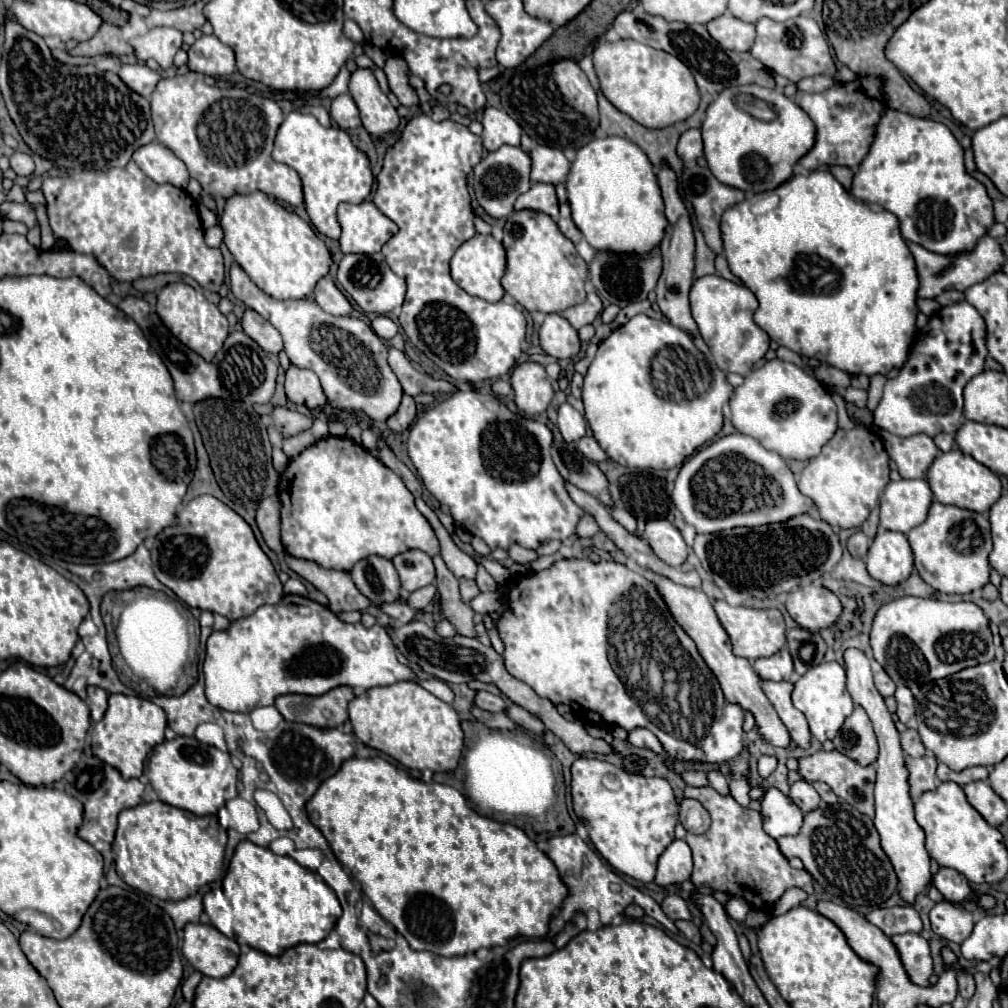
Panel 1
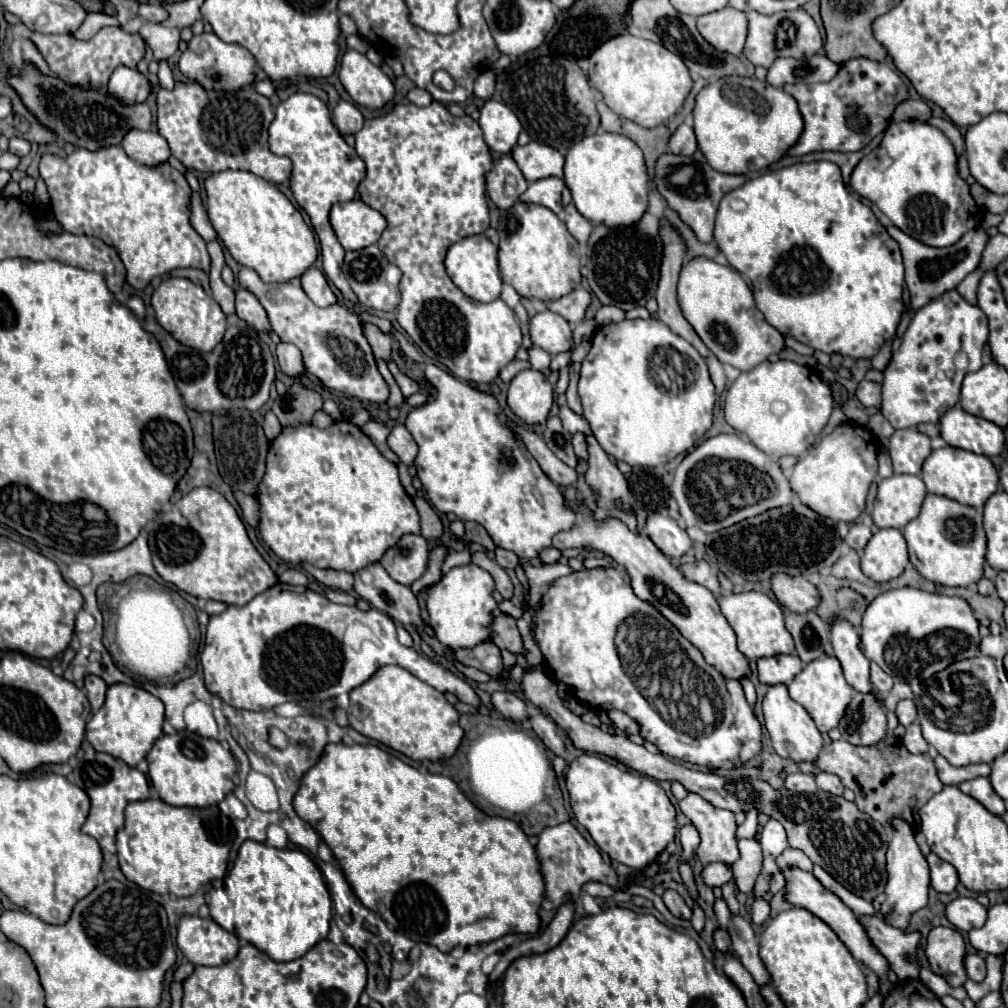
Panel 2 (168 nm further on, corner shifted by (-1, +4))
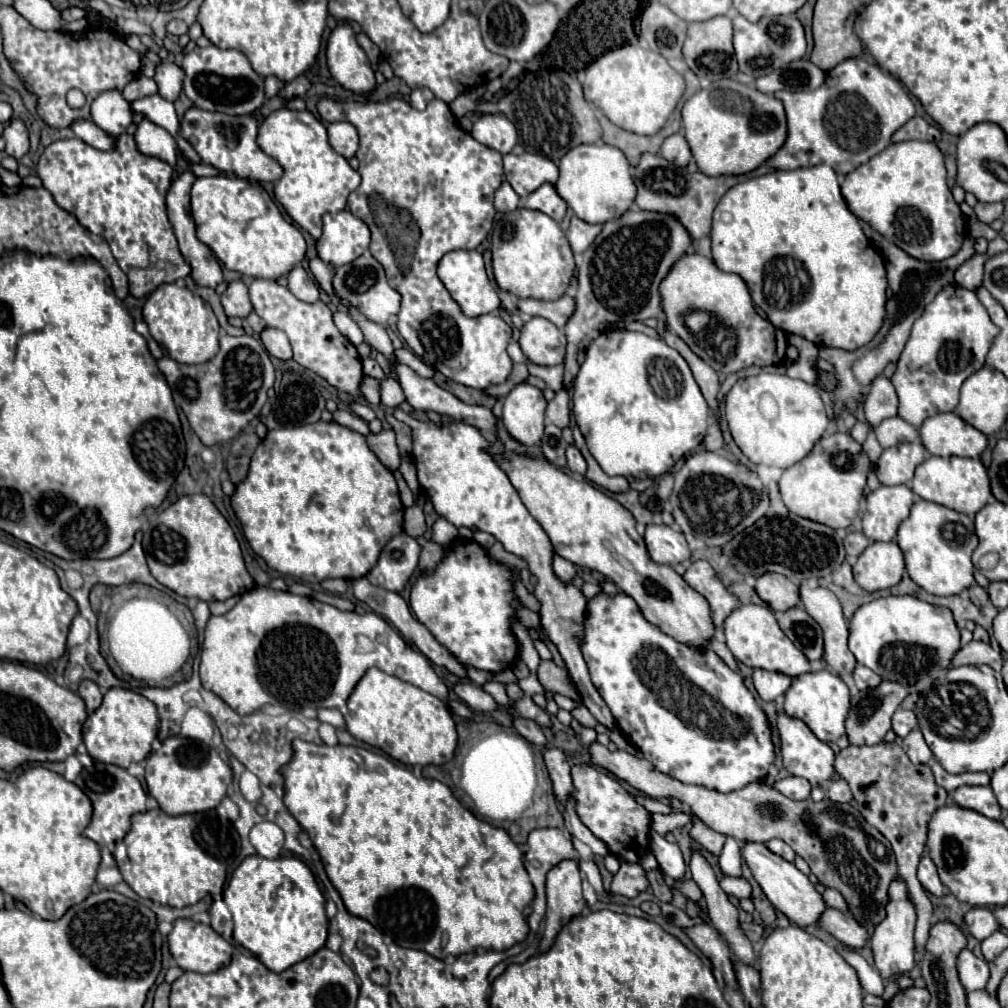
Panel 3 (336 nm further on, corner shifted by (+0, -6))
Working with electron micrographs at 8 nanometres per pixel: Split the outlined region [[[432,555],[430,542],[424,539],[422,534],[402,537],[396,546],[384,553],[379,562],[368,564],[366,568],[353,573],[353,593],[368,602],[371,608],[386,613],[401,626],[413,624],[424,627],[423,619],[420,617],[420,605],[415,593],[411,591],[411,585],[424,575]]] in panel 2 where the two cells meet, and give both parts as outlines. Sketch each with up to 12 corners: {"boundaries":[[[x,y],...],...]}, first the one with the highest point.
{"boundaries":[[[410,534],[379,562],[394,581],[411,586],[432,555],[422,534]],[[380,562],[354,572],[354,595],[401,626],[424,627],[411,586]]]}

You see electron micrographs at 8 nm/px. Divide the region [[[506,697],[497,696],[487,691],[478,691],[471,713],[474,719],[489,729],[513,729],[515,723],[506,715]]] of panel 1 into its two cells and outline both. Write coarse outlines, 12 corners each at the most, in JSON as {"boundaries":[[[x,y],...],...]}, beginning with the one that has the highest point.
{"boundaries":[[[478,691],[474,705],[490,713],[506,712],[506,697]],[[473,705],[476,721],[489,729],[505,730],[515,727],[506,712],[490,713]]]}

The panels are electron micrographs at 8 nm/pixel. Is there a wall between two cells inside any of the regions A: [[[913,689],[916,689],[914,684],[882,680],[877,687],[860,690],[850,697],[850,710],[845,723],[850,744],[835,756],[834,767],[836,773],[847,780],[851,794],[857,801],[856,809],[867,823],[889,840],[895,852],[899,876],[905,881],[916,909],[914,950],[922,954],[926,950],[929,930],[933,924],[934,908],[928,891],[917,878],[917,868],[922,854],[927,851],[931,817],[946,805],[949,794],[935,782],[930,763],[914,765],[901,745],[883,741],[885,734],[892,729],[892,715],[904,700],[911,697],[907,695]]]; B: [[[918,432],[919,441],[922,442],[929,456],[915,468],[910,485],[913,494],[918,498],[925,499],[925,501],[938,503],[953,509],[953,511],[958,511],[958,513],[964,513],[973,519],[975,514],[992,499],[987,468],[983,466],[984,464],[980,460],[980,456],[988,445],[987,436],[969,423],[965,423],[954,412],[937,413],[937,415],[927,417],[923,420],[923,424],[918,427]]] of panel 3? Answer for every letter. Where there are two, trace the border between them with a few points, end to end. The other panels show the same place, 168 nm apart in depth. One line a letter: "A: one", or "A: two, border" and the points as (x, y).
A: two, border (882, 741), (879, 740), (869, 745), (849, 744)
B: two, border (929, 455), (945, 457), (955, 454), (957, 456), (969, 456), (979, 459)

